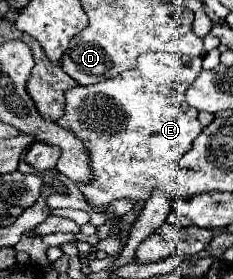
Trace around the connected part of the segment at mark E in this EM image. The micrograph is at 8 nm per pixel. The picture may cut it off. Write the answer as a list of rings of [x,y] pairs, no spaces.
[[[147,52],[137,58],[137,66],[133,70],[121,72],[119,76],[93,86],[75,86],[65,92],[65,114],[63,118],[59,118],[59,124],[75,132],[75,136],[83,140],[85,148],[91,154],[91,168],[95,172],[95,178],[89,186],[81,186],[79,190],[87,196],[93,208],[109,206],[119,198],[133,198],[137,202],[143,202],[151,196],[155,186],[163,192],[163,188],[173,182],[179,168],[179,156],[191,148],[193,140],[203,130],[198,120],[200,110],[191,108],[185,102],[187,88],[203,70],[201,64],[203,56],[189,58],[187,62],[177,54]]]

